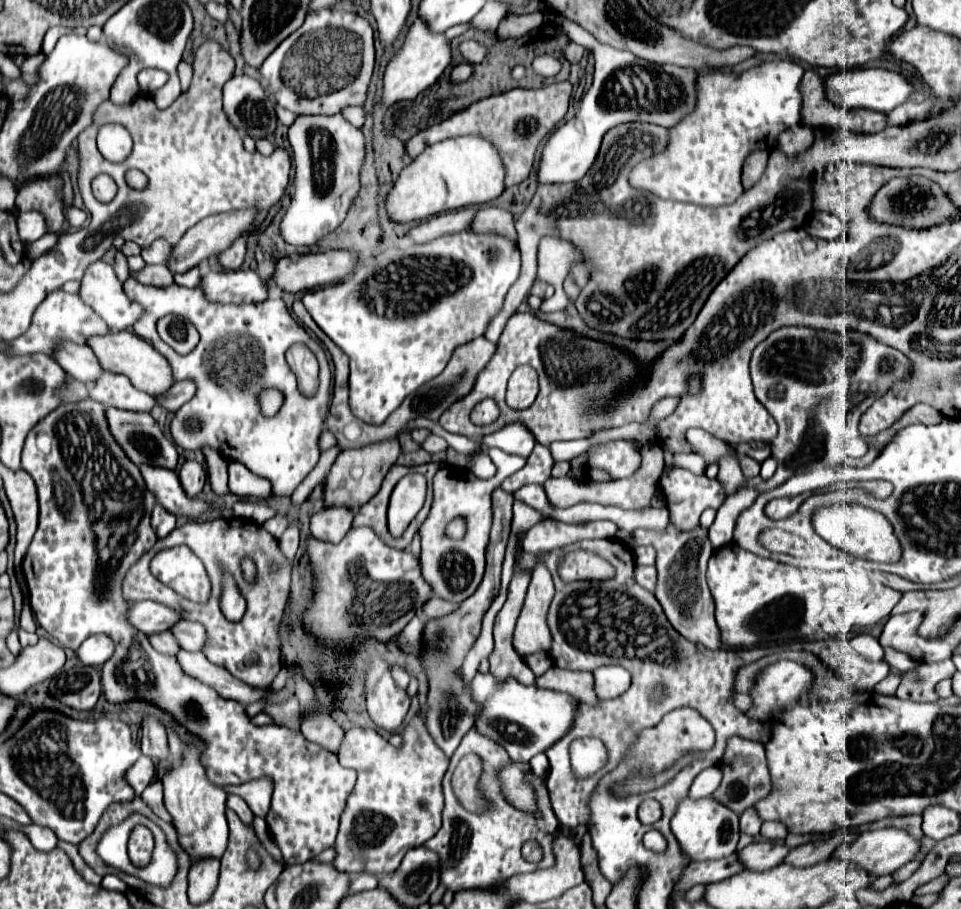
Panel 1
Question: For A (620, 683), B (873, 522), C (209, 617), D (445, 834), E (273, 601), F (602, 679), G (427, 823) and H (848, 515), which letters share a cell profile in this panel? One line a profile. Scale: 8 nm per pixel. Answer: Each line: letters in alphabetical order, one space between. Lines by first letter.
A F
B H
C E
D
G

